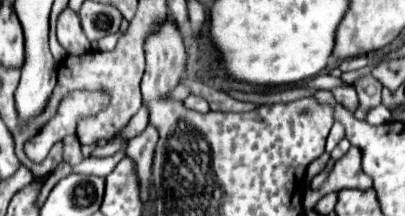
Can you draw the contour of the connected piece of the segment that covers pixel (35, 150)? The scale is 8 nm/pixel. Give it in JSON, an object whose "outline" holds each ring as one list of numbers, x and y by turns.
{"outline":[[100,90,68,92,62,98,56,114,24,146,26,156,32,158,34,162,42,162,56,142,76,132,76,124,80,118,96,116,106,106,108,106,108,92,100,92]]}

